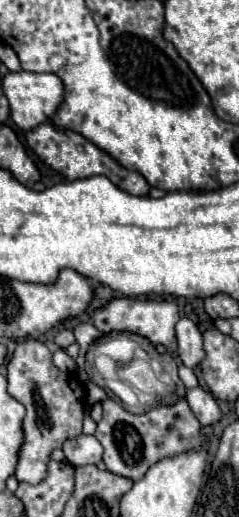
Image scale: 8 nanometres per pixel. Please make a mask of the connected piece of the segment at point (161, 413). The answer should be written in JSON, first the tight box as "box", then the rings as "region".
{"box":[95,398,205,482],"region":[[[107,398],[103,402],[103,418],[97,424],[95,438],[103,446],[103,462],[107,470],[119,476],[125,476],[133,482],[141,480],[141,476],[159,460],[173,458],[183,452],[199,452],[205,444],[201,436],[201,424],[195,418],[193,410],[185,400],[179,400],[175,406],[153,408],[145,414],[129,414],[119,402]]]}

